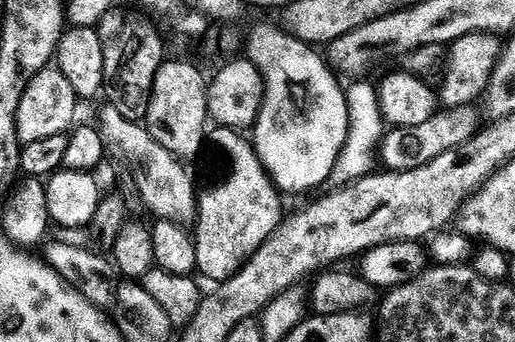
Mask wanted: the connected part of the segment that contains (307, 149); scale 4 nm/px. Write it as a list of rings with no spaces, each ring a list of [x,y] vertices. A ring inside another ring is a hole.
[[[321,53],[314,58],[314,94],[310,94],[310,102],[314,102],[314,106],[318,106],[318,110],[314,110],[314,118],[310,118],[310,122],[298,122],[289,128],[279,128],[274,122],[274,117],[269,112],[263,112],[258,115],[258,120],[252,127],[252,145],[263,166],[274,166],[274,162],[278,162],[279,156],[286,156],[288,159],[291,178],[289,184],[284,187],[286,194],[302,194],[305,190],[316,189],[317,186],[325,187],[326,179],[341,155],[341,150],[346,143],[346,133],[349,131],[349,125],[346,123],[348,120],[346,91],[342,86],[338,87],[338,82],[334,79],[333,72],[326,67]]]

